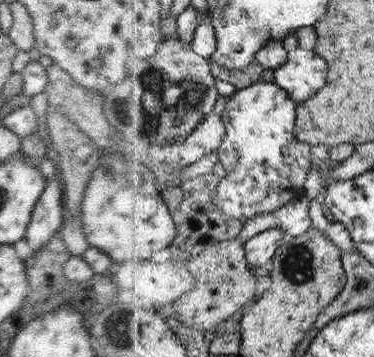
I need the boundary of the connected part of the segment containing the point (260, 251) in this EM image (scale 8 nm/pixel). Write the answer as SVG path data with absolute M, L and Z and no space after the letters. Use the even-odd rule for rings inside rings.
M272 228L261 232L258 236L249 240L247 244L248 262L252 266L264 266L278 254L279 248L289 239L286 230Z

